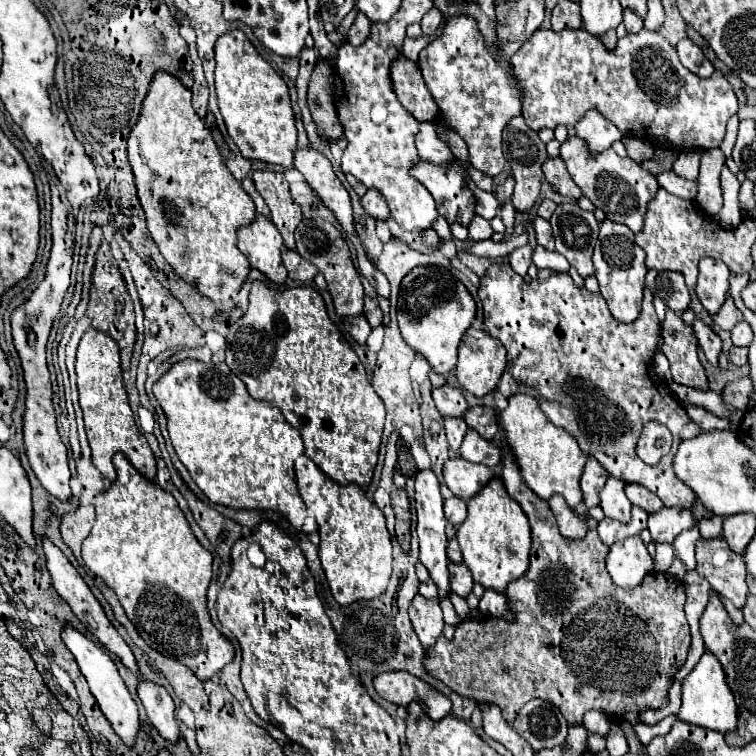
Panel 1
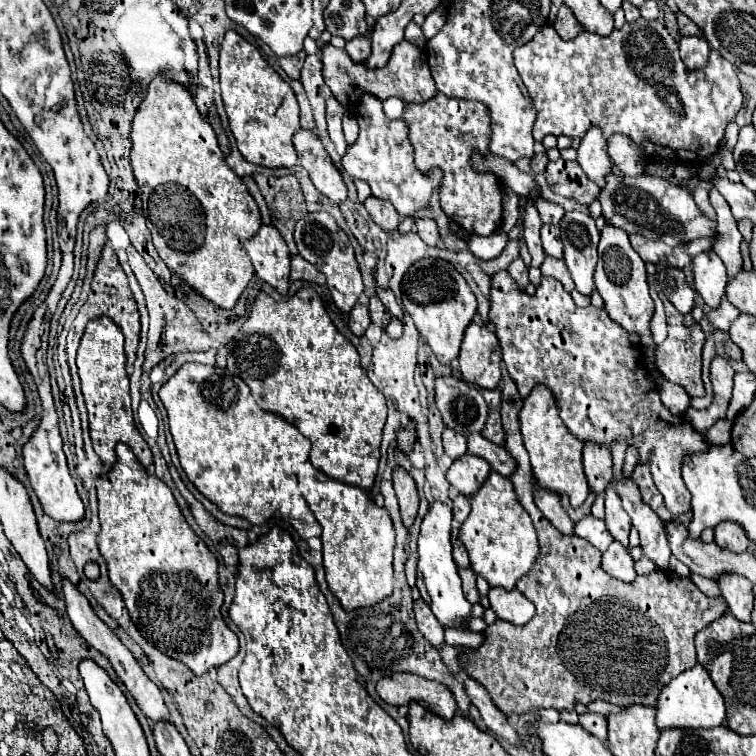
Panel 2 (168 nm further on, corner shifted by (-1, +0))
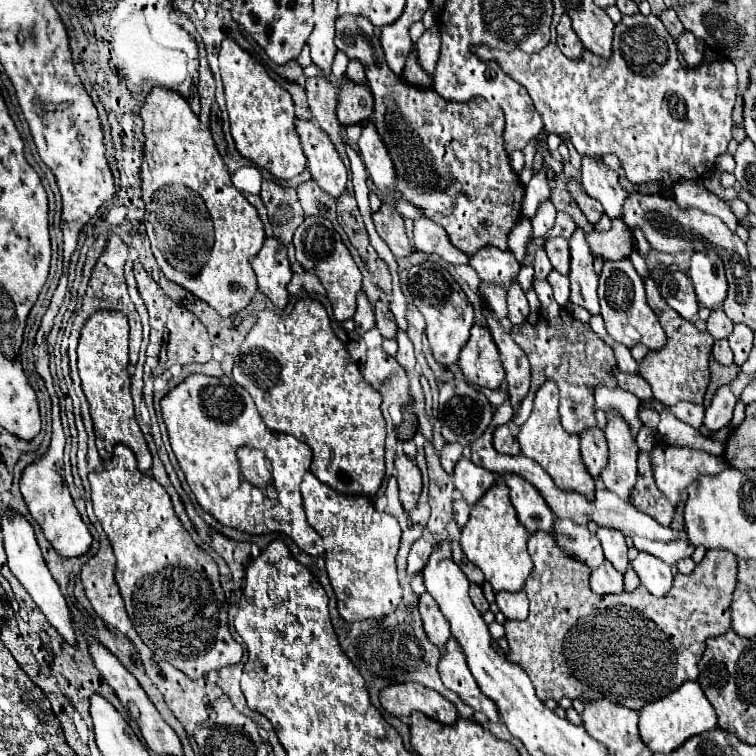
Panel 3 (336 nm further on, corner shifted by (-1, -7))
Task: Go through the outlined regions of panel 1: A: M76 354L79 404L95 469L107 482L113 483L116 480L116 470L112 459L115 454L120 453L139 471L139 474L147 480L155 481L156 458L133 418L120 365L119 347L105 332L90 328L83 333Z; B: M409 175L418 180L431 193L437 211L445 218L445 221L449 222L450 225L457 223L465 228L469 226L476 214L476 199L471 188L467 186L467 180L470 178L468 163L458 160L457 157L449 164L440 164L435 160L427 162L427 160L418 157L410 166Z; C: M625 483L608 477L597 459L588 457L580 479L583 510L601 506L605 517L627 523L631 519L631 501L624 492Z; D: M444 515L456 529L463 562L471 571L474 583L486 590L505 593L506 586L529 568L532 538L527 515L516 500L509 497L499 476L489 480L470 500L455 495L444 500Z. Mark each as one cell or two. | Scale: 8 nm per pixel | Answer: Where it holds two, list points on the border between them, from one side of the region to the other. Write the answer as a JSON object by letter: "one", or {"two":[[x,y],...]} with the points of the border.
{"A":"one","B":"one","C":{"two":[[607,476],[599,491],[600,505]]},"D":{"two":[[466,501],[466,515],[458,529]]}}

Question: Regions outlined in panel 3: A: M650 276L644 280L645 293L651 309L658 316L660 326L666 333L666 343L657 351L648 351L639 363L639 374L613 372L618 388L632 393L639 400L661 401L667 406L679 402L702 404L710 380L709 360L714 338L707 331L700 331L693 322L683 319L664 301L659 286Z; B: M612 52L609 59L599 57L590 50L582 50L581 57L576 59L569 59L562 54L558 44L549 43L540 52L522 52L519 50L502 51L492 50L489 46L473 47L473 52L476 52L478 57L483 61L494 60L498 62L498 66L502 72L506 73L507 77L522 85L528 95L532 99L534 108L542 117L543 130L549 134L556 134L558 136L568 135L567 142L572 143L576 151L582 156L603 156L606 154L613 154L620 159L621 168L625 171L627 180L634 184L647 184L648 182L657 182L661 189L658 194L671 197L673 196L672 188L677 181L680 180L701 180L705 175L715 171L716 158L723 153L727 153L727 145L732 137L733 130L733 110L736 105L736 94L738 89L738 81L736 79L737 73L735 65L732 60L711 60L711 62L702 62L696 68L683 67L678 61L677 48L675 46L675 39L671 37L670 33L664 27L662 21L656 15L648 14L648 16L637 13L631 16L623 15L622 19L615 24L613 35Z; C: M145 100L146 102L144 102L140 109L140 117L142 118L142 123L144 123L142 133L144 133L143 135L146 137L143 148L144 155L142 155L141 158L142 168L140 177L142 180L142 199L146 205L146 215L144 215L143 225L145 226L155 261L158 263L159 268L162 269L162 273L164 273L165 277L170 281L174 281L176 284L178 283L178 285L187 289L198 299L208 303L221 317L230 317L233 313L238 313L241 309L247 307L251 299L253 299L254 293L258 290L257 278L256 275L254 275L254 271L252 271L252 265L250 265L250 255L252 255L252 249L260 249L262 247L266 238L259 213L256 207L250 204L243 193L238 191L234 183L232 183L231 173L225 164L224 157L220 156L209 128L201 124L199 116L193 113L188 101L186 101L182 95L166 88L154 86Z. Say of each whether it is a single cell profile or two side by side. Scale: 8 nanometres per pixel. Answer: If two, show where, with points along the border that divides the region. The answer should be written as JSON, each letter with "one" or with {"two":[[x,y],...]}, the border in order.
{"A":{"two":[[639,373],[649,384],[655,400]]},"B":"one","C":"one"}

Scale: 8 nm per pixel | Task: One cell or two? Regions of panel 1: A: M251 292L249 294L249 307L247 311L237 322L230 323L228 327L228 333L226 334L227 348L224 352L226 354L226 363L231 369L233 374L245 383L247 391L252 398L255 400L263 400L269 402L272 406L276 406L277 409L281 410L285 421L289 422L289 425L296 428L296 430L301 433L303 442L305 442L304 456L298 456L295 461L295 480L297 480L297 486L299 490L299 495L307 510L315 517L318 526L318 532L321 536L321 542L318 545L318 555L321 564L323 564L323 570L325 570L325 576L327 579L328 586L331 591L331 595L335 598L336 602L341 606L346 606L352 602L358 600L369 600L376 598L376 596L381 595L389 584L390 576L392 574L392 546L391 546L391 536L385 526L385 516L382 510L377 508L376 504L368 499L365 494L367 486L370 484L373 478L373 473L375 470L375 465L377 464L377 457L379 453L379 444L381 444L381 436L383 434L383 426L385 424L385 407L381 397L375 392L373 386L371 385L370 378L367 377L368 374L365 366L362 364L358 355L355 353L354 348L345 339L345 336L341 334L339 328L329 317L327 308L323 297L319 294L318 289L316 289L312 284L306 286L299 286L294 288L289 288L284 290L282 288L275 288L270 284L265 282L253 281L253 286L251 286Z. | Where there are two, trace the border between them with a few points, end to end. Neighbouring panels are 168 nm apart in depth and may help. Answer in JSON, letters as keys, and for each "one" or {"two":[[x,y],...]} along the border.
{"A":{"two":[[304,455],[328,477],[339,483],[357,483],[364,490]]}}

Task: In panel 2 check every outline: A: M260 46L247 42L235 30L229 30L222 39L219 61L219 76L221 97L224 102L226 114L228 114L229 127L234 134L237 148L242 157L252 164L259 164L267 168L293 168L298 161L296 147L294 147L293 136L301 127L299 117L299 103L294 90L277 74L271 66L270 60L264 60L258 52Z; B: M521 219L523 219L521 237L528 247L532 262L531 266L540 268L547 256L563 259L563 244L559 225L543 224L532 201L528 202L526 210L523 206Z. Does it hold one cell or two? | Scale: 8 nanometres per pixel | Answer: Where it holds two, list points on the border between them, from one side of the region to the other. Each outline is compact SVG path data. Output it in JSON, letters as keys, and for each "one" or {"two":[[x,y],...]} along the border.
{"A":"one","B":{"two":[[543,224],[540,228],[540,238],[542,249],[547,255]]}}

